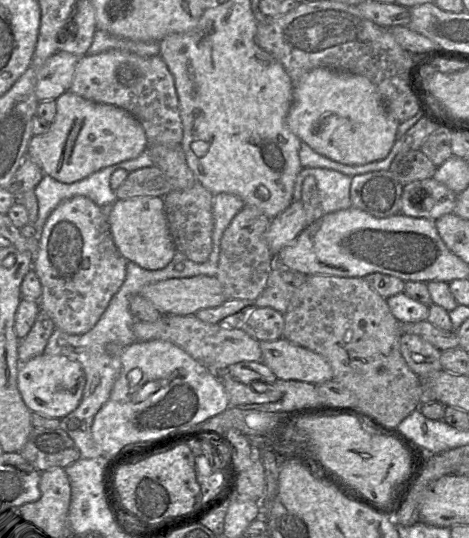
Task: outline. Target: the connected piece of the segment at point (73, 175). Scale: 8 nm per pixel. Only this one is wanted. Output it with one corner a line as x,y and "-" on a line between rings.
67,91
56,100
56,115
48,131
31,138
26,156
42,169
44,175
71,184
105,167
135,159
146,149
144,129
129,112

